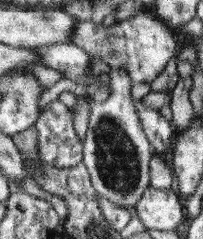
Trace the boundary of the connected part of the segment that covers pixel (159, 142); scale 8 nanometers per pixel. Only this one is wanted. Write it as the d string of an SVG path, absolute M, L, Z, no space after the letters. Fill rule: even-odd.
M140 100L134 102L134 107L143 135L145 135L152 150L164 153L171 149L175 132L170 122L162 118L157 109L141 105Z

